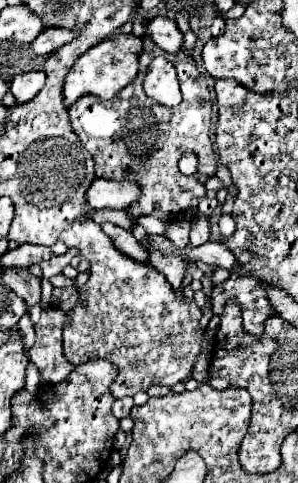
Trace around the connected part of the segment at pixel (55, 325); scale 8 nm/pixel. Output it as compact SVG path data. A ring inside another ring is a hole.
M48 305L42 311L40 321L34 325L36 341L30 347L30 363L34 363L40 371L40 379L44 385L58 385L66 381L74 365L66 361L62 353L62 331L66 325L66 311Z

